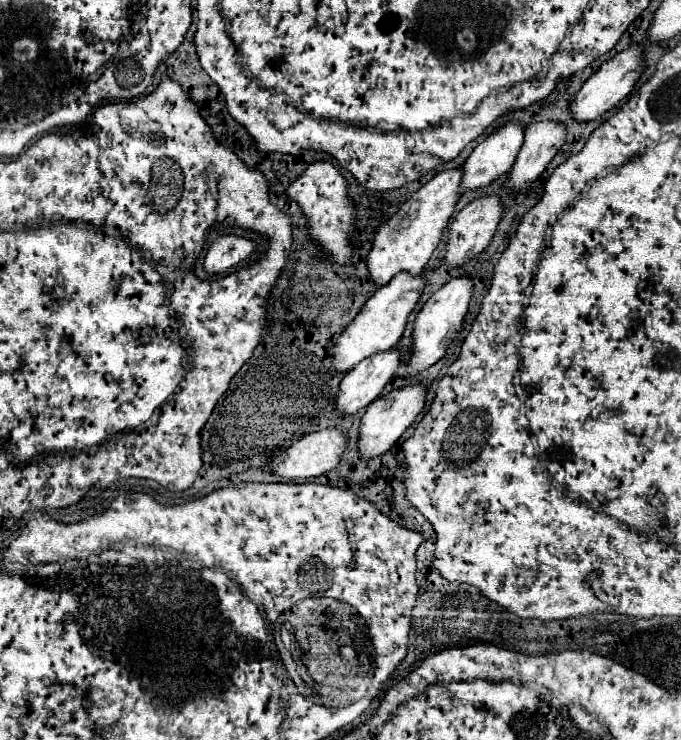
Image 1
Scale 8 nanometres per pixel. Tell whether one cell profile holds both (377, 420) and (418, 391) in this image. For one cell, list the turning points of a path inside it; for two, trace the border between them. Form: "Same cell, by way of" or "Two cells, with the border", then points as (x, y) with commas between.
Same cell, by way of (383, 416)

